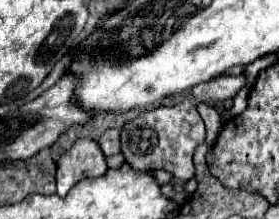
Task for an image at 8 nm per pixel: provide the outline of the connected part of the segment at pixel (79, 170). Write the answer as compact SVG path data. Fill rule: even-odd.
M92 138L76 140L72 148L68 148L58 160L56 170L58 196L64 198L78 180L86 176L102 176L106 170L108 166L98 142L94 142Z

